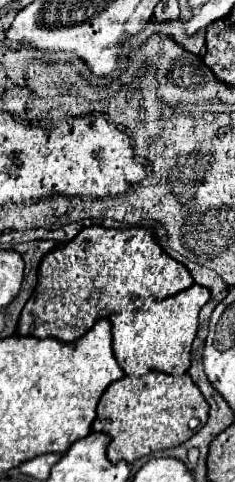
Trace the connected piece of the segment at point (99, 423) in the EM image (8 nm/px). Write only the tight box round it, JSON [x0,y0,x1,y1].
[93,371,209,463]

